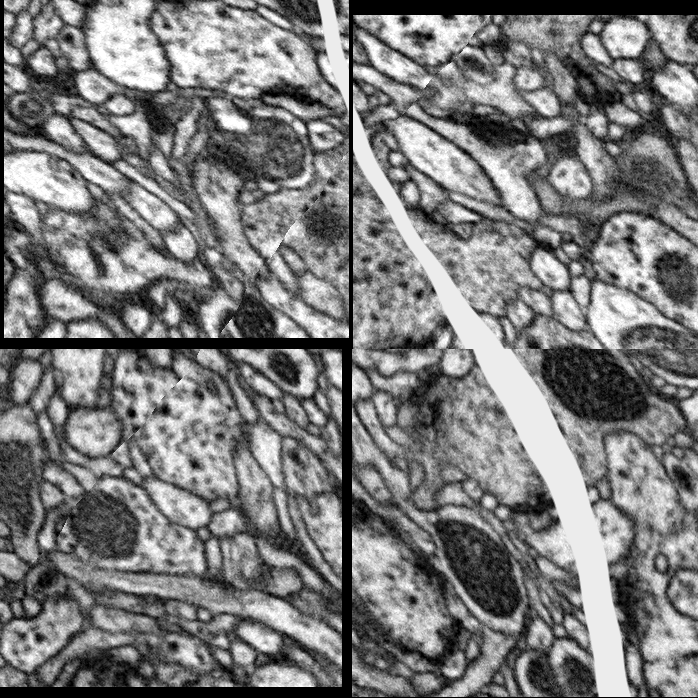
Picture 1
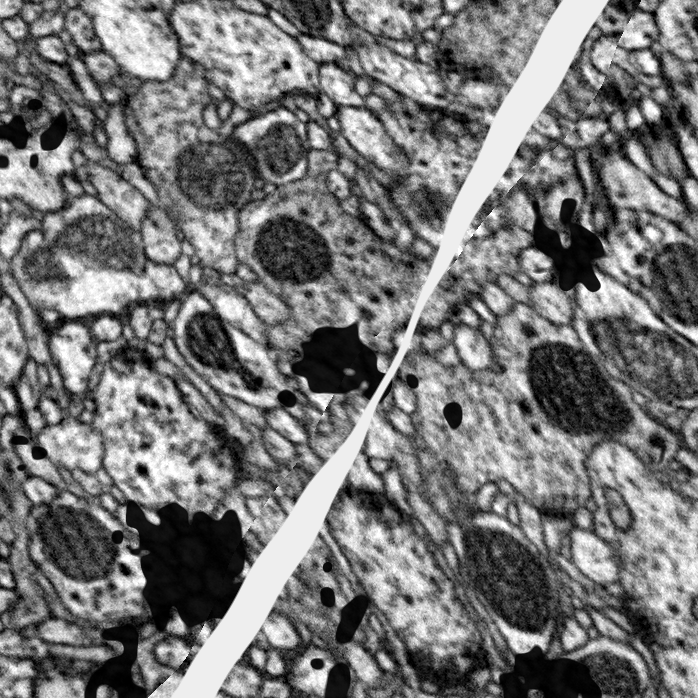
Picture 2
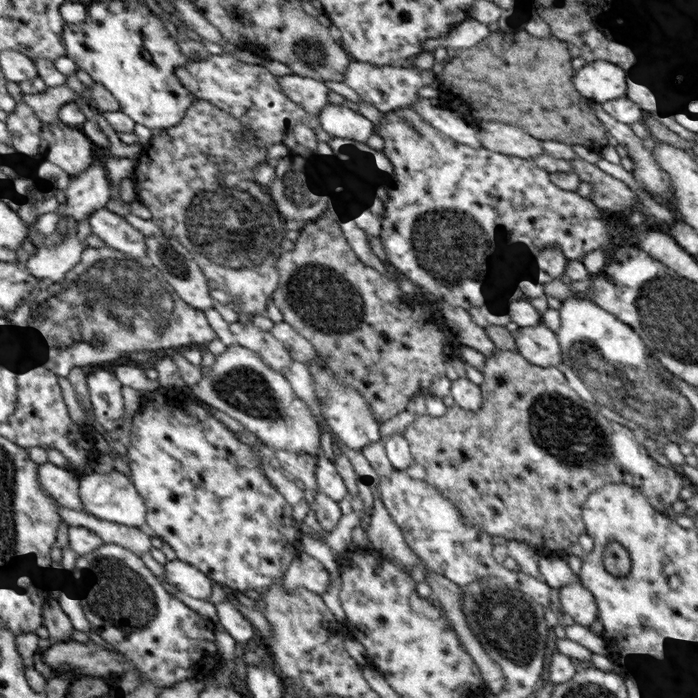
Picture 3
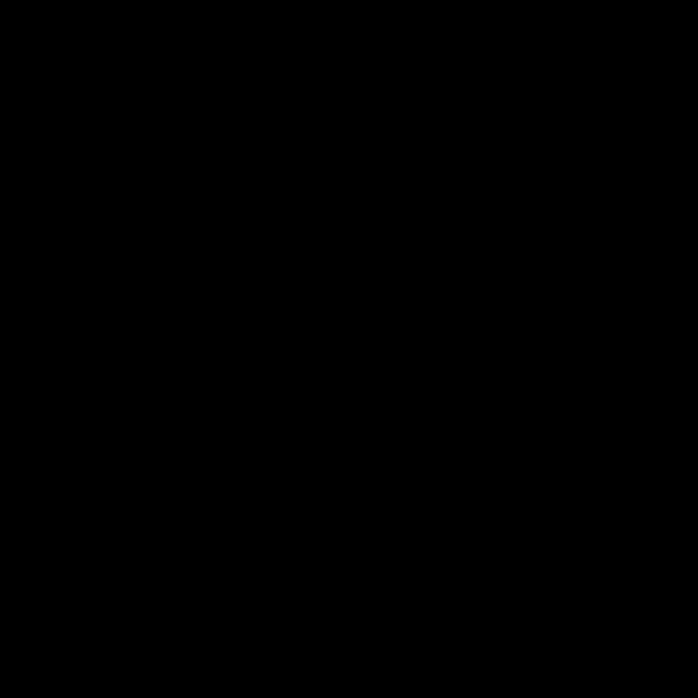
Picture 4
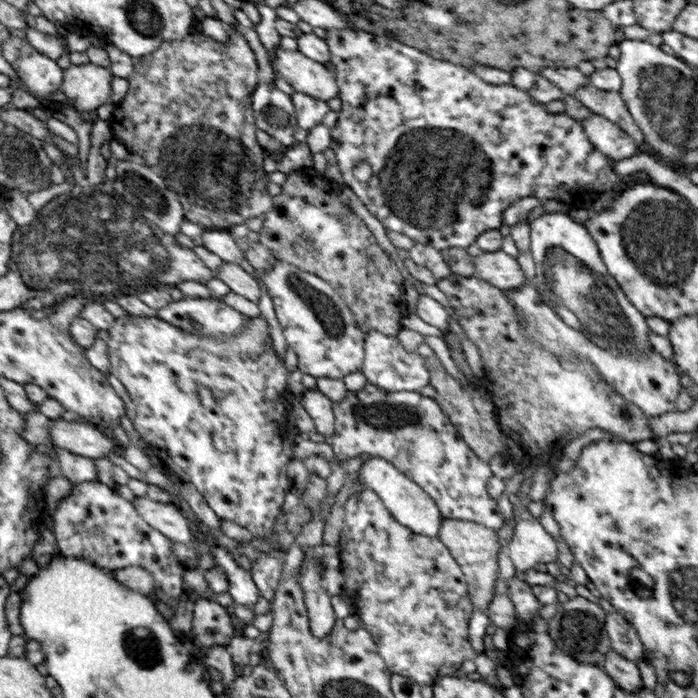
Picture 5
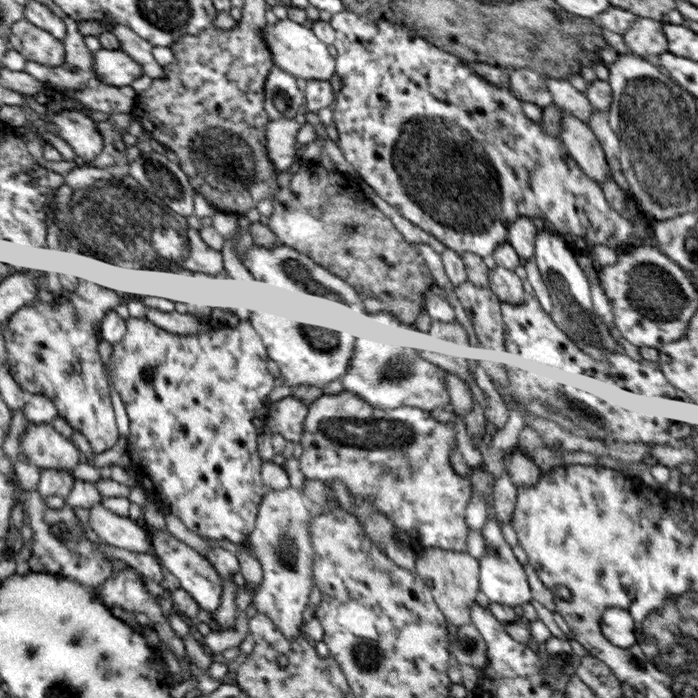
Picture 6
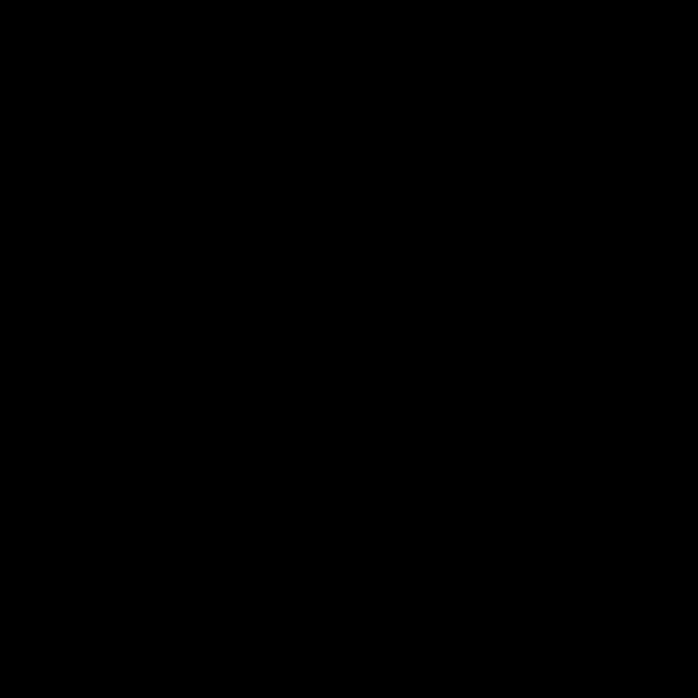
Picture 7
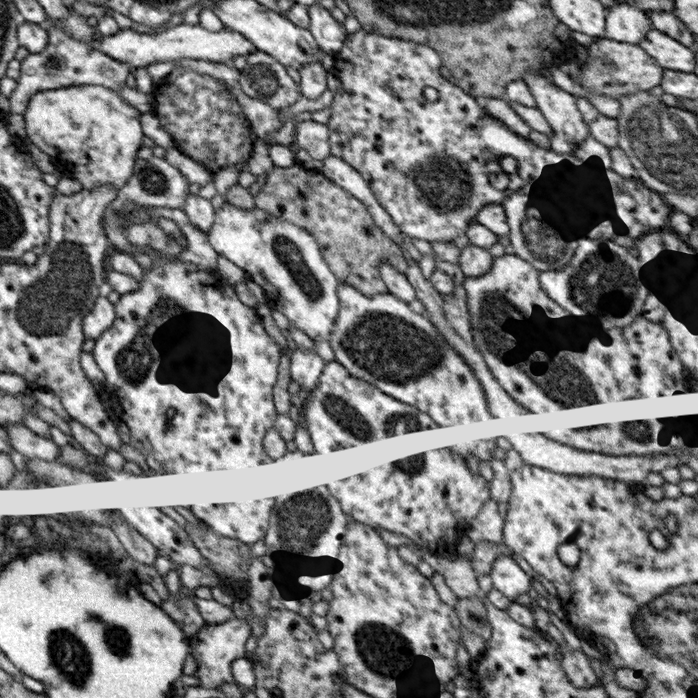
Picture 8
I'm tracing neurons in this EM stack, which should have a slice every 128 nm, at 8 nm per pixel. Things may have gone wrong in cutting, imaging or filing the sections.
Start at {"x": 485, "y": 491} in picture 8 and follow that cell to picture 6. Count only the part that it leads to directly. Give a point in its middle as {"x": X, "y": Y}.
{"x": 410, "y": 473}

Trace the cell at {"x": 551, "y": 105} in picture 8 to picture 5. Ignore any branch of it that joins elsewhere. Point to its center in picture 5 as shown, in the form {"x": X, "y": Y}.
{"x": 608, "y": 137}

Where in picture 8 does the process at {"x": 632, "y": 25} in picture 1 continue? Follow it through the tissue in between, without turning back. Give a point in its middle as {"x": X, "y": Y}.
{"x": 579, "y": 8}

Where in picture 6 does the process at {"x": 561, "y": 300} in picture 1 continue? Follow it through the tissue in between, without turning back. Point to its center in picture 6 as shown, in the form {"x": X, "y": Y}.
{"x": 506, "y": 286}

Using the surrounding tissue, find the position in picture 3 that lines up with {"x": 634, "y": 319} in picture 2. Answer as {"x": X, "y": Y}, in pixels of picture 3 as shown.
{"x": 628, "y": 356}

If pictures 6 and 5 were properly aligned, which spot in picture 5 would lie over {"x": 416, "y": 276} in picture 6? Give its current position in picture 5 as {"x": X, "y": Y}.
{"x": 389, "y": 275}

